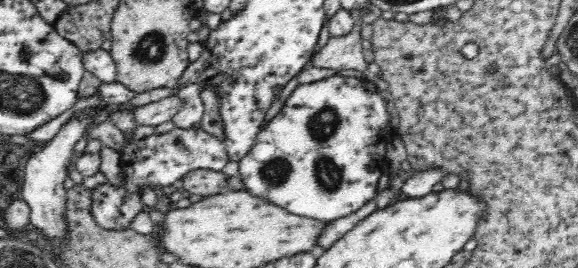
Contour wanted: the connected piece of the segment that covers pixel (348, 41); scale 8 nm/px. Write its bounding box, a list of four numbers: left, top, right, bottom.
[312,21,377,82]

